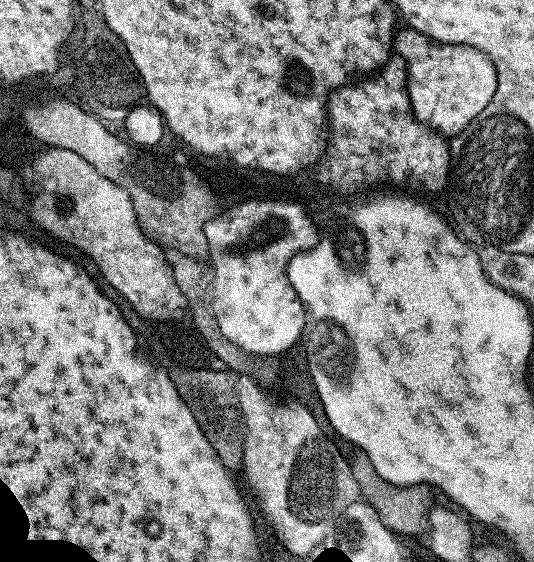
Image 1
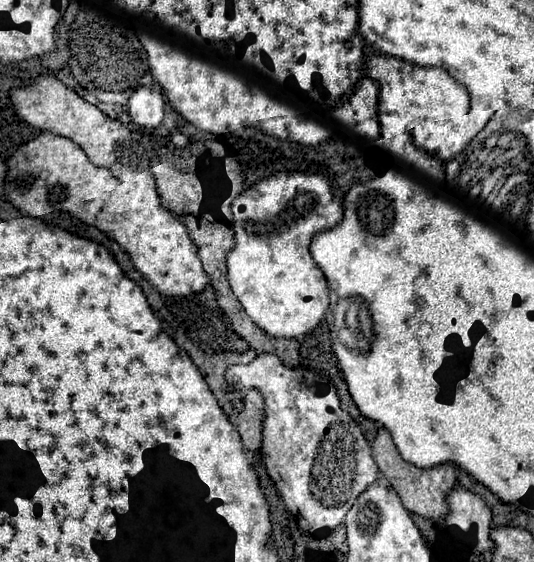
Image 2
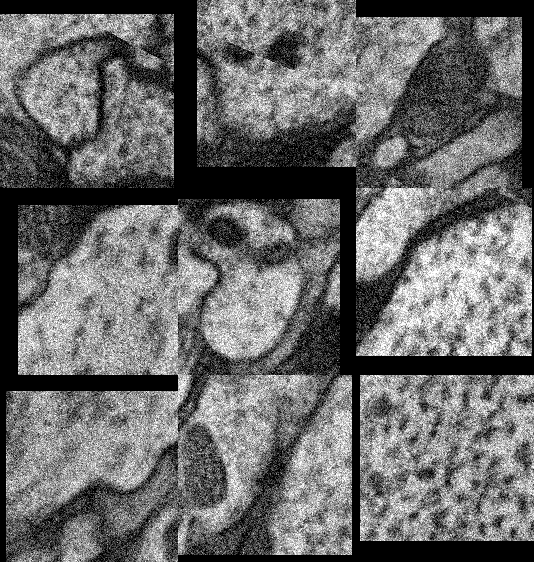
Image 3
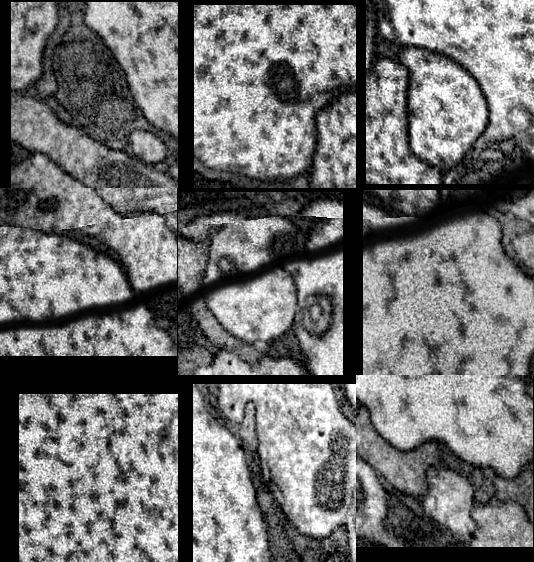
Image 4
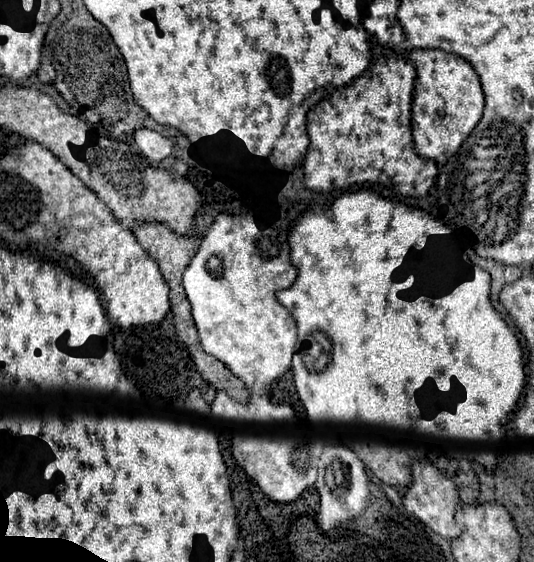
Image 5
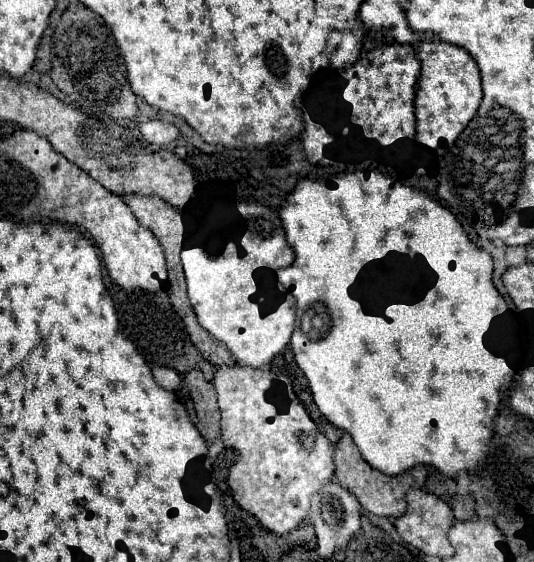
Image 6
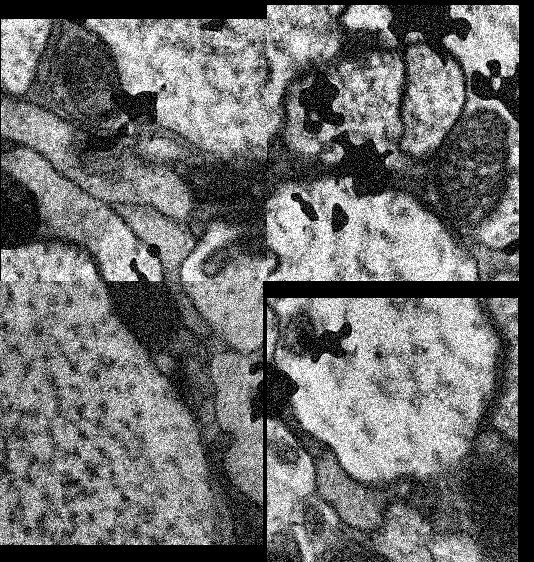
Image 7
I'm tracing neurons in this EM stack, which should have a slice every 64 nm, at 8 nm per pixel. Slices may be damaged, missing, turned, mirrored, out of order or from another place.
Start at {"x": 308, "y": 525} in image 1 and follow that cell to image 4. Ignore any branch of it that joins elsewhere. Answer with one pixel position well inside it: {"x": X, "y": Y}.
{"x": 312, "y": 457}

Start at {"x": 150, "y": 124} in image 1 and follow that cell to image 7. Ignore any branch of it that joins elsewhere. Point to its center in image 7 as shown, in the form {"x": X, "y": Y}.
{"x": 159, "y": 147}

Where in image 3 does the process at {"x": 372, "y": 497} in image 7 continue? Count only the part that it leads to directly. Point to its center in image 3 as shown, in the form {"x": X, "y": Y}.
{"x": 123, "y": 514}

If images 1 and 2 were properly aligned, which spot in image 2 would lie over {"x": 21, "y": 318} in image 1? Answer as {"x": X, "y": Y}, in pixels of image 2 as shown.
{"x": 42, "y": 305}

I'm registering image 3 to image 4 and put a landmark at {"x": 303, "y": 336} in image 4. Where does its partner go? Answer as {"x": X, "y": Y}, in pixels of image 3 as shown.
{"x": 195, "y": 355}

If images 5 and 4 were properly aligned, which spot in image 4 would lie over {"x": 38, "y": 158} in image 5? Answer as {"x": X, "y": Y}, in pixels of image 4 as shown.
{"x": 36, "y": 167}

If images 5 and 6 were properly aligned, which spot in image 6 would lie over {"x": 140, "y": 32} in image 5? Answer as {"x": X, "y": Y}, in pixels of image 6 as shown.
{"x": 140, "y": 24}

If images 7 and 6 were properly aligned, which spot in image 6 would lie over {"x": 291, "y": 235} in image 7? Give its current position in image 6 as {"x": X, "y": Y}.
{"x": 307, "y": 231}

